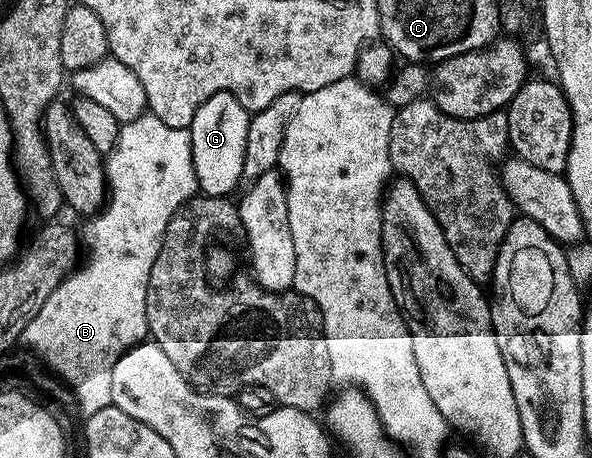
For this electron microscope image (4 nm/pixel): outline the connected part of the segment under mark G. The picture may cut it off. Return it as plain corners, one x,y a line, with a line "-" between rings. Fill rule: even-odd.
217,92
197,108
189,127
193,172
199,190
208,198
234,195
235,185
244,181
245,136
249,136
251,114
229,92

